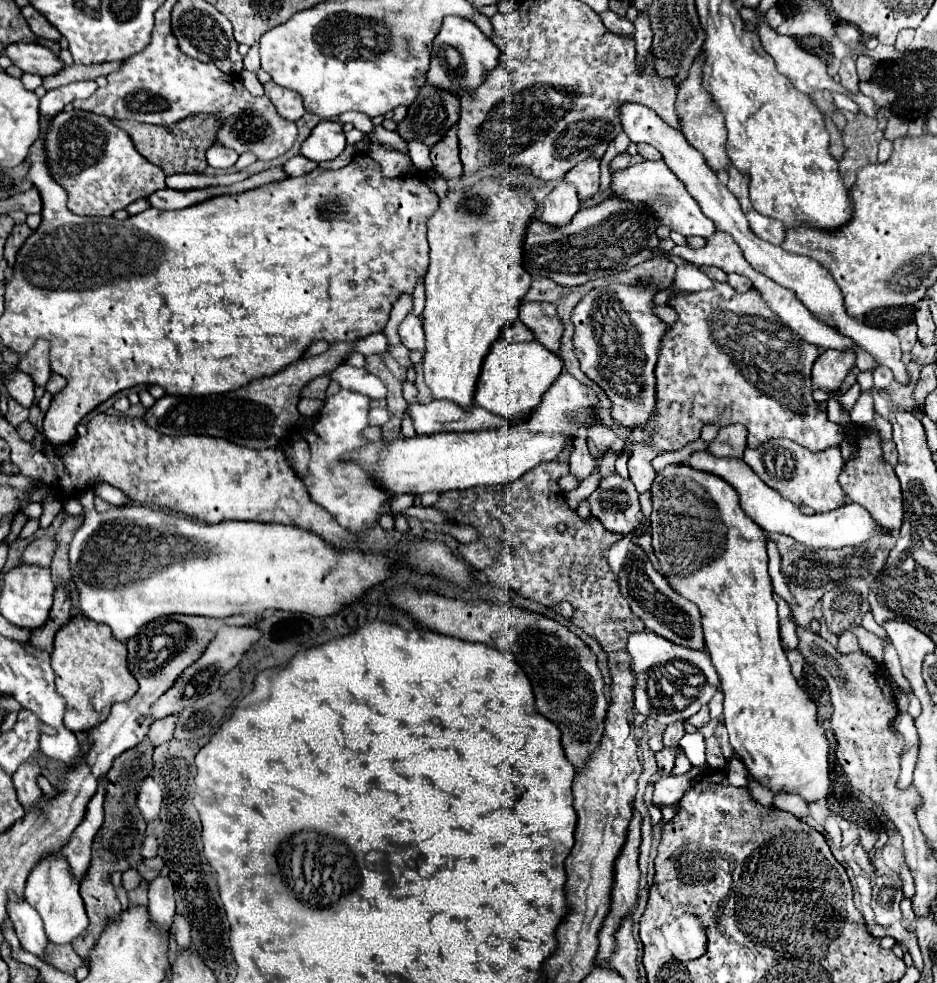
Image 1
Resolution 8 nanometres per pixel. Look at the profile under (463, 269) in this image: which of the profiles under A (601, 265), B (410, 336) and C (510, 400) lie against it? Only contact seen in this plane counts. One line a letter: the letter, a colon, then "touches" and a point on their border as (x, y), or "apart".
A: touches (522, 249)
B: touches (424, 335)
C: touches (480, 370)

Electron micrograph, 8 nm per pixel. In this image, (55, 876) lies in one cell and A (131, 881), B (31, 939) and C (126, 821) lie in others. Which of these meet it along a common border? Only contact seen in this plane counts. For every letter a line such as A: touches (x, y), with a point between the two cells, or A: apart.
A: apart
B: touches (39, 915)
C: touches (85, 913)

